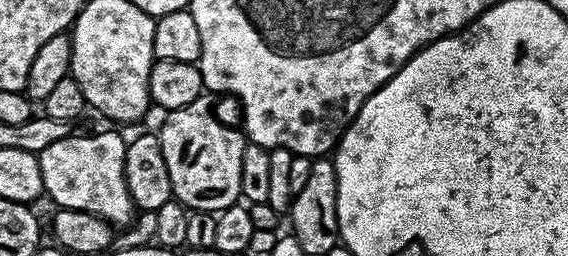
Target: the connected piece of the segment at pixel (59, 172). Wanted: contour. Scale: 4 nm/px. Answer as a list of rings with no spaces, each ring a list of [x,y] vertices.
[[[88,133],[85,137],[70,135],[66,139],[58,139],[58,143],[50,143],[40,152],[42,167],[42,183],[47,200],[53,201],[53,206],[74,211],[86,211],[90,215],[100,217],[113,227],[128,227],[137,216],[136,204],[126,183],[126,137],[120,133]]]

